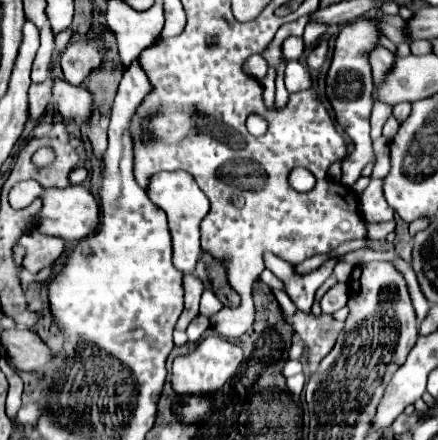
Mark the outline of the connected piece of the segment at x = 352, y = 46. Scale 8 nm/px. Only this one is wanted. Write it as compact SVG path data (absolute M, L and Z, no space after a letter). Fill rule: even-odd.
M358 18L352 24L346 24L336 42L334 42L334 56L330 70L326 74L326 96L332 104L332 110L336 114L338 126L350 136L354 144L354 152L348 154L342 160L342 184L352 186L358 178L362 168L374 160L372 152L372 140L370 140L370 110L372 110L372 72L370 64L366 60L370 48L378 44L378 28L376 18Z

